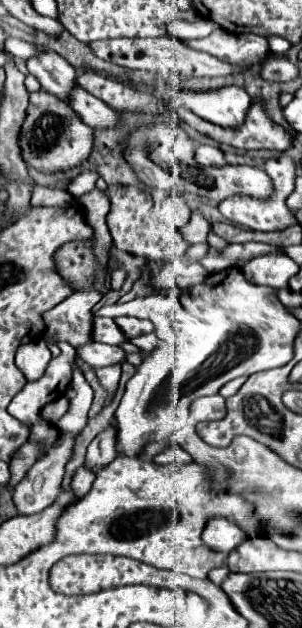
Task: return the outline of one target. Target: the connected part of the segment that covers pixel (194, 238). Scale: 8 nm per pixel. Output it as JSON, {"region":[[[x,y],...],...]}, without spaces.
{"region":[[[193,210],[189,224],[181,228],[181,232],[183,232],[183,236],[185,236],[185,240],[189,242],[189,245],[206,242],[210,230],[211,225],[199,210]]]}

